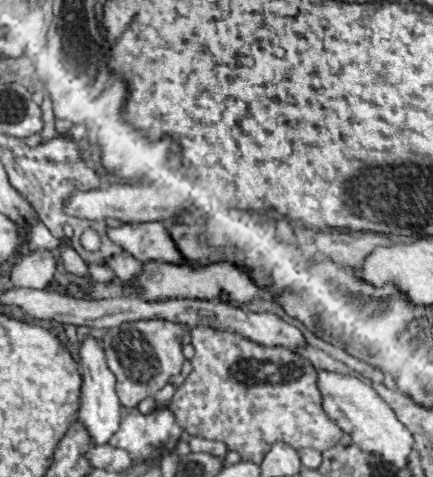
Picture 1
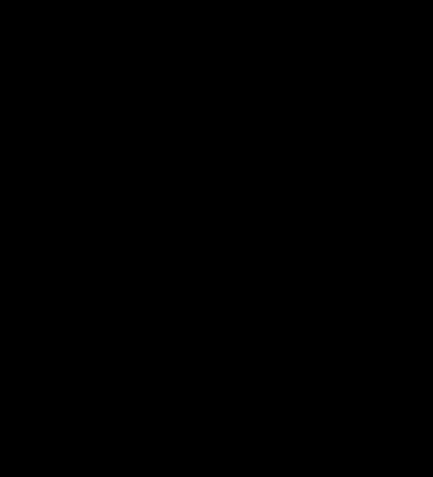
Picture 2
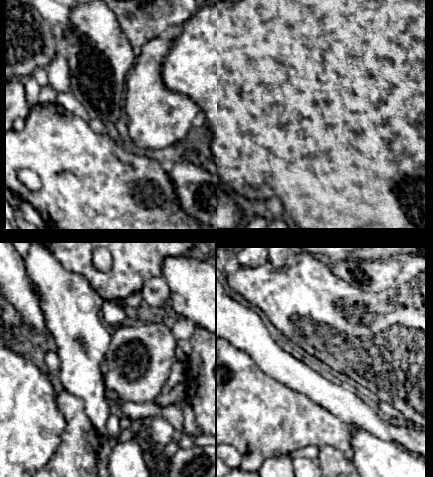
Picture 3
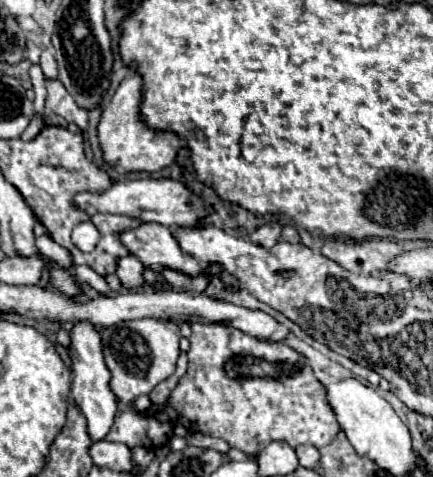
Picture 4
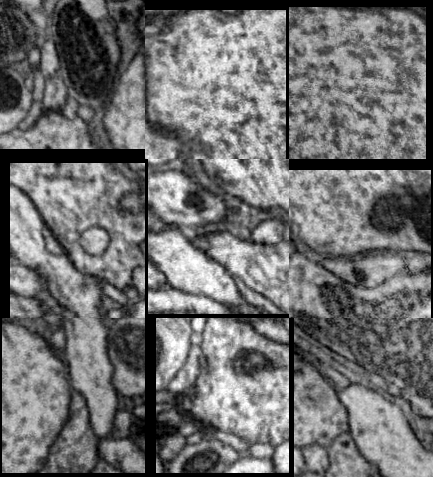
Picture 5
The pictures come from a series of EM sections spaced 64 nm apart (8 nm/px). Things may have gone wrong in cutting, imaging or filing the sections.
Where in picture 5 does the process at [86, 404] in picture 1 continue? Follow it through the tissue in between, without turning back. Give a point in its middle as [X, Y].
[80, 295]

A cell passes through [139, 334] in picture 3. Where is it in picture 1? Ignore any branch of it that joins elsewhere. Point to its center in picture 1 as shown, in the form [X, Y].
[145, 356]

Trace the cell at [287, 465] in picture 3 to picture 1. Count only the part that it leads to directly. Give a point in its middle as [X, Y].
[282, 461]

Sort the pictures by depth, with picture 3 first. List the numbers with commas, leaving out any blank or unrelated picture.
3, 5, 4, 1

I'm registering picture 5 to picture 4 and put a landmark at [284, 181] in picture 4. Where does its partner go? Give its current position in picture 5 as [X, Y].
[287, 177]

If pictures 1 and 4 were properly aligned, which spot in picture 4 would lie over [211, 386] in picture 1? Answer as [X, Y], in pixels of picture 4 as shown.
[206, 382]

